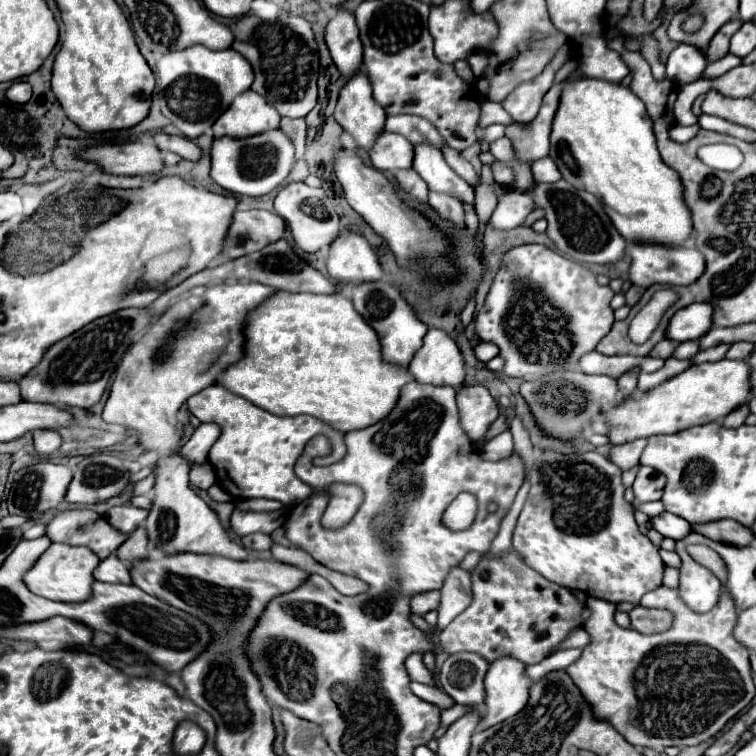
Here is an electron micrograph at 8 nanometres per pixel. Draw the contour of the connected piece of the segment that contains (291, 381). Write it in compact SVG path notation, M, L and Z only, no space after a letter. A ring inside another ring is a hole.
M276 291L274 295L270 295L270 299L266 299L266 303L258 305L248 317L246 317L246 323L244 323L244 351L242 351L242 359L238 363L232 363L230 367L226 367L224 375L220 375L216 379L216 385L222 385L226 387L230 393L236 393L248 401L254 401L258 407L274 413L274 415L280 415L280 417L294 417L294 415L312 415L312 417L318 417L326 423L330 423L334 429L342 431L342 433L348 433L352 429L362 429L362 427L368 427L380 419L384 419L388 415L388 411L394 409L396 401L398 401L398 395L400 395L400 389L412 381L412 375L408 373L408 369L400 369L396 365L388 365L382 361L380 357L380 341L374 333L374 329L362 319L362 315L358 315L352 307L352 301L346 299L344 295L340 293L334 293L334 295L312 295L312 293L286 293L286 291Z

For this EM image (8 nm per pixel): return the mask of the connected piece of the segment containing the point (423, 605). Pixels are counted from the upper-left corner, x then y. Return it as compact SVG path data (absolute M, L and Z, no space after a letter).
M426 591L426 593L412 595L412 599L410 599L410 609L412 609L412 613L416 613L416 615L424 615L424 613L436 609L438 603L440 603L440 591Z

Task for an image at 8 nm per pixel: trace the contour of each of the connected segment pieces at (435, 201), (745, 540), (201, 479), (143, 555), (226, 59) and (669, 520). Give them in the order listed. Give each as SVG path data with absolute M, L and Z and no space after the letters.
M430 193L430 205L436 209L442 221L452 223L458 231L464 231L464 207L460 201L440 195L440 193Z
M722 519L722 521L714 521L714 523L694 523L692 531L698 531L700 535L706 535L708 539L738 545L738 547L746 547L754 541L752 531L732 519L726 519L726 521Z
M210 463L190 467L190 485L194 485L194 488L210 489L214 483L216 483L216 475Z
M138 527L138 531L130 533L130 537L122 543L122 547L116 551L118 559L122 559L128 567L132 567L136 561L148 559L148 535L144 527Z
M196 45L168 53L156 63L156 95L160 109L188 139L210 133L218 115L222 115L242 91L248 91L252 81L254 71L250 63L234 49L210 51Z
M668 511L652 517L650 525L662 537L670 537L674 541L678 541L678 539L682 539L682 537L686 537L690 533L690 523L686 519L682 519L682 517L678 517L678 515L674 515L674 513L668 513Z

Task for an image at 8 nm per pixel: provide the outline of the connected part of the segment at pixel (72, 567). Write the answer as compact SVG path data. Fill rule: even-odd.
M52 543L46 555L38 559L38 563L26 573L28 585L34 589L34 593L61 602L82 602L92 594L91 585L94 567L100 563L100 559L88 549L88 547L70 547L62 543Z

